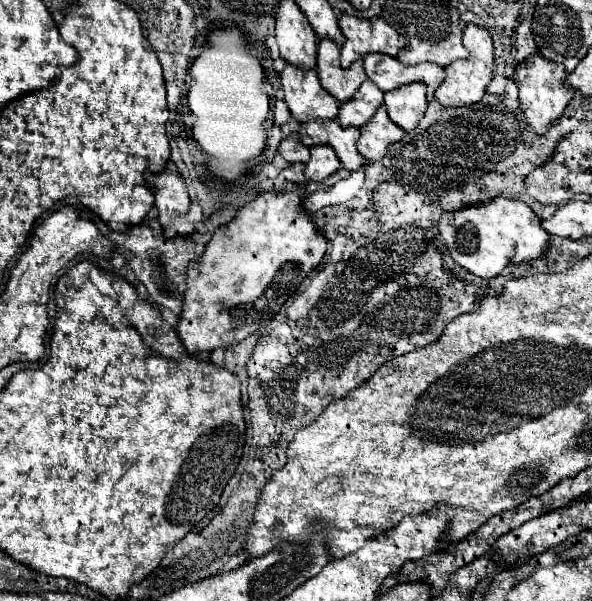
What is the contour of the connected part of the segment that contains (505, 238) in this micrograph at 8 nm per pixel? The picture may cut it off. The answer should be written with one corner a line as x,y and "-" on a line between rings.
498,196
480,206
444,212
438,220
438,232
456,264
480,278
494,278
508,264
522,264
544,252
548,232
540,226
540,218
520,200

